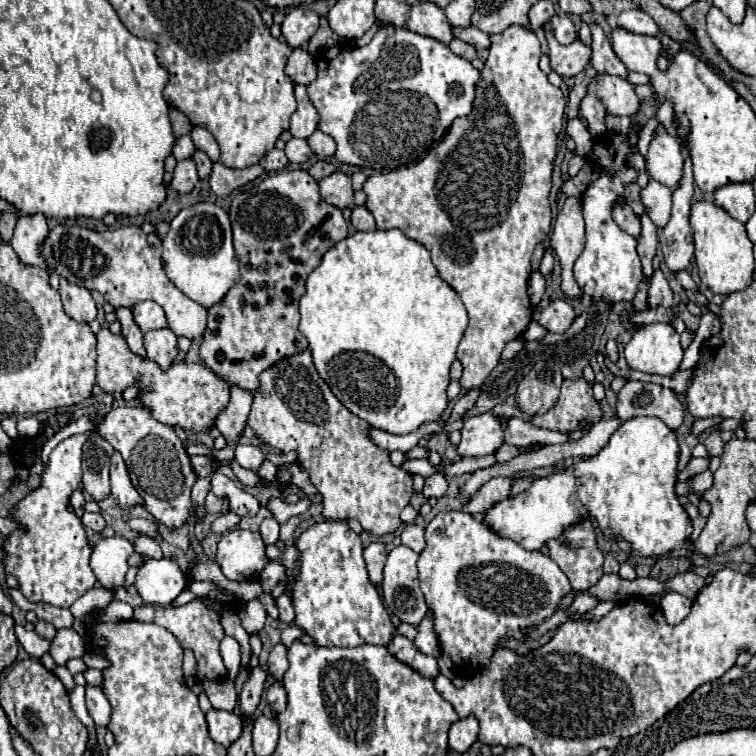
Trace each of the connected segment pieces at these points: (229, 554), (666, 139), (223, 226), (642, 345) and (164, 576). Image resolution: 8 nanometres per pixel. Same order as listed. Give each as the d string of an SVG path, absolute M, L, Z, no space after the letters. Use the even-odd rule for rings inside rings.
M235 528L221 536L215 562L227 580L253 582L259 578L269 558L265 556L265 544L259 532Z
M663 126L655 128L655 136L649 144L645 164L647 164L649 178L669 186L671 190L677 188L677 184L683 176L681 148L677 144L677 138L667 134L667 130Z
M197 202L183 208L163 238L163 268L167 278L191 300L205 308L221 302L225 292L239 280L239 260L233 248L227 212L213 202Z
M647 324L625 344L625 360L633 370L671 376L683 360L683 348L673 324Z
M169 558L147 560L135 578L135 588L145 604L169 606L187 586L187 576Z

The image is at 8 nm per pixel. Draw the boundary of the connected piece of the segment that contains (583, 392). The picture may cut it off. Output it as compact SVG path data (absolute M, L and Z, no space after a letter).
M585 378L563 380L559 402L543 416L533 416L529 422L537 428L557 432L575 432L583 422L591 426L603 418L601 404L593 396L593 384Z

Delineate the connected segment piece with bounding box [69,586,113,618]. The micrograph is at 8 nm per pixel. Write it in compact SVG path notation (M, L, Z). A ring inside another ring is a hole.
M95 586L93 590L89 590L85 596L81 596L77 602L71 604L71 614L75 618L81 618L93 610L99 610L99 608L105 608L109 602L113 600L113 594L111 590L105 590L105 588L99 588Z

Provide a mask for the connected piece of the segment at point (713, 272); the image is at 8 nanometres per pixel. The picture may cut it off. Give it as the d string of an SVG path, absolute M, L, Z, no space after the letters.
M693 202L691 204L691 228L695 234L695 264L701 282L721 296L745 290L753 282L755 262L753 262L753 242L747 238L745 224L731 218L723 208L713 202Z

